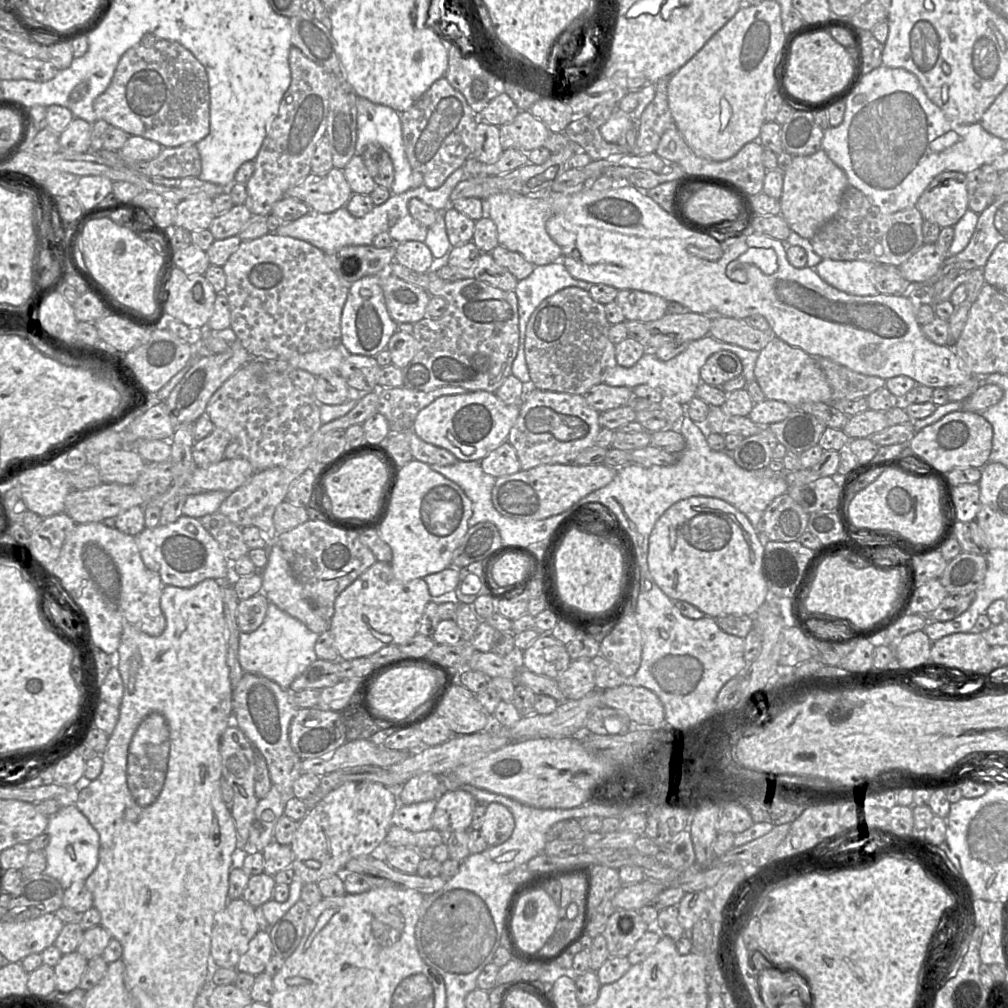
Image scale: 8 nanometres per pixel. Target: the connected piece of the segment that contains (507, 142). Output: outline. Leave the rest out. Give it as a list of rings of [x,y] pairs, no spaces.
[[[522,110],[515,119],[498,126],[503,149],[516,149],[530,152],[544,146],[550,131],[546,125],[534,117],[529,110]]]

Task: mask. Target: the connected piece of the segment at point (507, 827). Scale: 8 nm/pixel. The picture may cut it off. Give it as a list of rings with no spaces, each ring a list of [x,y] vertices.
[[[497,802],[487,804],[480,832],[488,847],[497,846],[507,841],[514,828],[514,816],[506,806]]]

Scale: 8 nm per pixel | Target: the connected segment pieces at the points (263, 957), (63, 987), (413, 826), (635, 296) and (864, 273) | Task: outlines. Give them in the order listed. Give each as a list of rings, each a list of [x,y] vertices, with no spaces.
[[[259,930],[250,940],[248,950],[240,957],[236,966],[238,972],[254,976],[265,971],[273,955],[273,946],[268,930]]]
[[[77,951],[63,955],[54,966],[56,990],[69,993],[78,988],[87,965],[88,960]]]
[[[432,799],[410,805],[400,805],[393,815],[393,824],[411,832],[430,830],[433,827],[432,814],[437,800]]]
[[[619,290],[615,299],[627,321],[648,323],[667,313],[668,302],[656,294],[638,290]]]
[[[791,231],[786,245],[800,246],[807,254],[807,267],[815,269],[820,278],[832,287],[857,296],[878,294],[873,283],[875,265],[866,261],[822,259],[815,253],[809,239]]]

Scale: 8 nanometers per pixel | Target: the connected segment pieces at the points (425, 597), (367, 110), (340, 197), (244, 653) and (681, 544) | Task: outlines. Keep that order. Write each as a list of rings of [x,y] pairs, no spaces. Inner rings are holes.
[[[376,561],[336,598],[329,630],[340,660],[369,657],[384,647],[400,646],[408,642],[418,634],[420,619],[431,600],[428,585],[423,578],[402,582],[395,577],[390,563]]]
[[[357,98],[357,142],[355,154],[361,156],[369,144],[381,146],[390,155],[394,169],[391,194],[401,194],[412,189],[412,167],[406,156],[400,113],[394,109],[375,104],[366,98]]]
[[[333,167],[324,175],[310,173],[297,186],[287,190],[285,196],[301,200],[320,213],[331,213],[344,207],[353,192],[343,170]]]
[[[269,603],[262,624],[253,632],[239,635],[240,665],[245,673],[266,677],[283,689],[289,689],[291,683],[318,659],[315,653],[318,637],[305,624]]]
[[[693,496],[673,504],[657,520],[649,537],[647,561],[655,583],[673,601],[685,601],[711,618],[753,616],[768,598],[763,552],[763,537],[742,512],[718,498]]]

